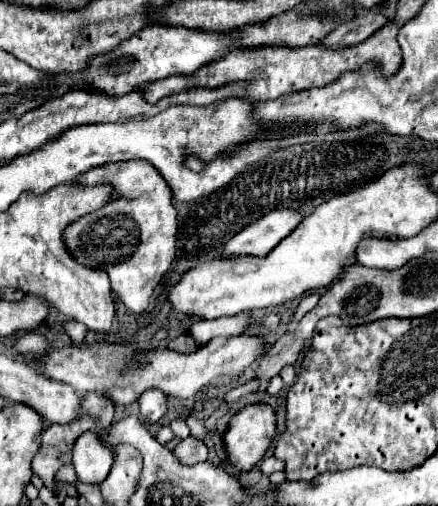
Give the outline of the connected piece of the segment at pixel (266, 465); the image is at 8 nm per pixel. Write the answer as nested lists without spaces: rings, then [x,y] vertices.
[[[271,455],[271,457],[267,457],[267,459],[261,461],[261,471],[263,471],[265,475],[271,475],[271,473],[275,473],[275,471],[283,471],[283,469],[285,469],[283,459],[277,459],[275,455]]]

